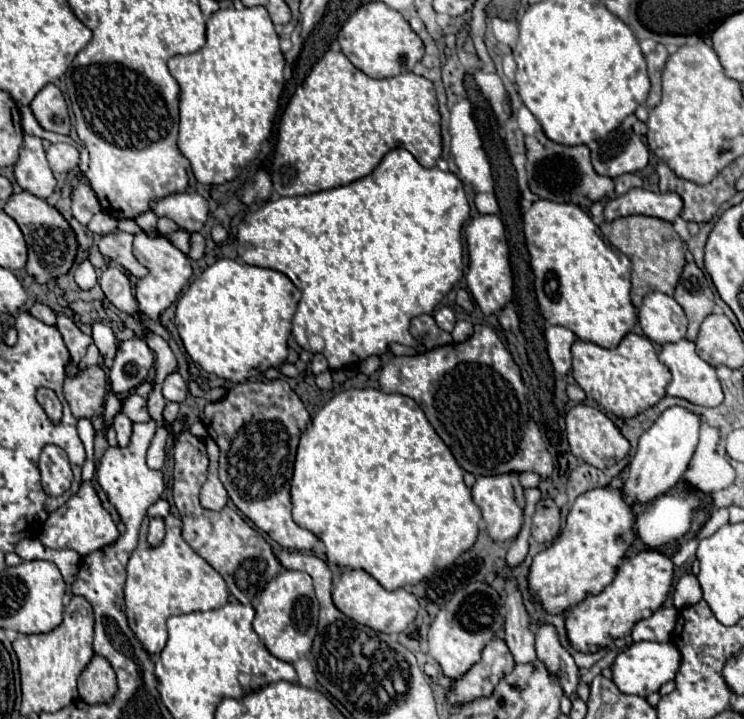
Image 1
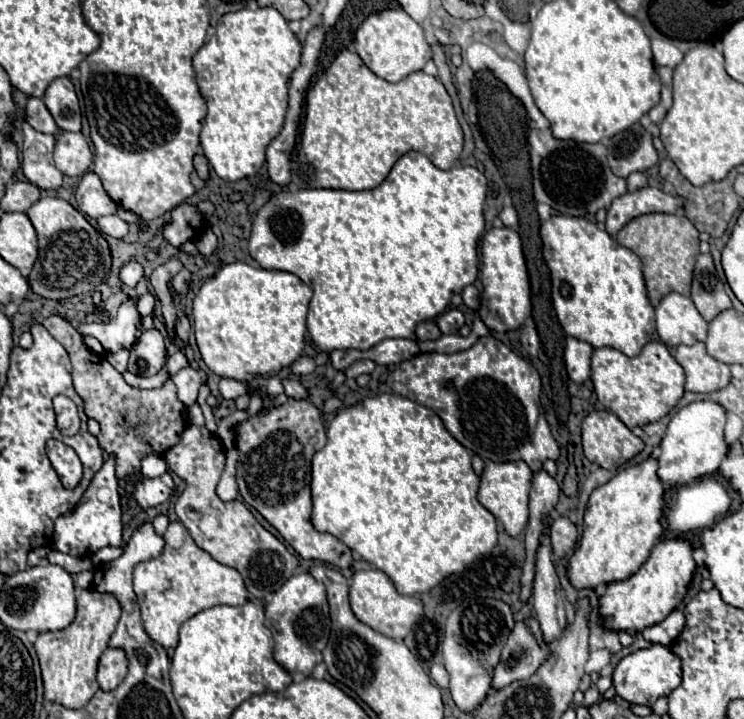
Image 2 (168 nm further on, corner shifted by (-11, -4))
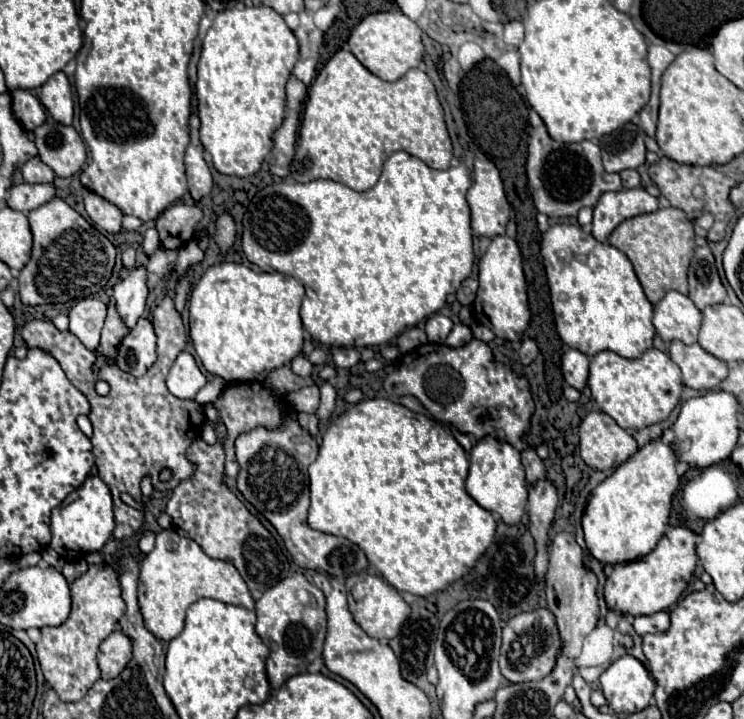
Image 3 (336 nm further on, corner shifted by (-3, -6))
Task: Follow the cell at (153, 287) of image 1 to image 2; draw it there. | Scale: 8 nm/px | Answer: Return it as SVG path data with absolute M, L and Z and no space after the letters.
M181 269L181 271L173 277L173 281L171 281L173 291L177 291L177 293L187 293L187 291L189 291L189 287L187 287L189 279L191 279L191 271L189 271L189 269Z

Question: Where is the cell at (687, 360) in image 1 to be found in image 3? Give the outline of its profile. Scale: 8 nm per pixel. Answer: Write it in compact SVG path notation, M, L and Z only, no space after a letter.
M671 341L671 359L683 371L683 385L687 385L691 389L715 389L727 377L727 365L723 361L719 361L717 357L709 355L699 343L683 345L681 341Z

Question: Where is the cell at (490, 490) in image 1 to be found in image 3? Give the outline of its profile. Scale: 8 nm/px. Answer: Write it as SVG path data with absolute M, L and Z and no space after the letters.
M479 441L469 453L469 477L465 481L467 493L487 511L497 513L505 525L515 525L521 521L527 505L525 473L521 465L521 455L507 443L501 441Z

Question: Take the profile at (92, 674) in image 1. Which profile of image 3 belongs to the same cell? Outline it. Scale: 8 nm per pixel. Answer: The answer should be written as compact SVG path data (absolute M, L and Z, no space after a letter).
M115 629L99 647L97 661L101 669L101 679L113 679L117 677L127 661L131 659L131 641L127 635L123 635L121 629Z

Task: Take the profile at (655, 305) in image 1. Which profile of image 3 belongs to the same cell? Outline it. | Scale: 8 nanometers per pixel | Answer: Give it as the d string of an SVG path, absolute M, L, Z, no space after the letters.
M669 291L657 305L653 313L653 325L663 341L681 341L691 345L697 341L701 329L701 311L693 305L687 295Z

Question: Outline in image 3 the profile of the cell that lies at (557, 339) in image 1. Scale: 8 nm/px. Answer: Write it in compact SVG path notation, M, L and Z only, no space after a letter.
M567 349L561 359L561 371L563 371L565 381L571 387L581 391L587 383L587 375L589 375L589 357L577 349Z

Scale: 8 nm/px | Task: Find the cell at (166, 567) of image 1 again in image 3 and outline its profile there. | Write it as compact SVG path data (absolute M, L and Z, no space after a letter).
M163 529L157 533L155 549L141 563L137 591L145 629L151 631L161 641L171 641L183 631L185 611L189 609L191 603L195 603L201 597L241 605L247 609L255 607L255 601L245 581L229 561L207 557L195 541L177 535L177 531L173 529Z

